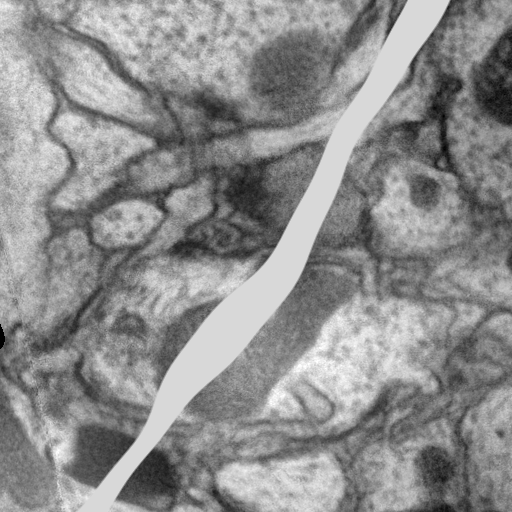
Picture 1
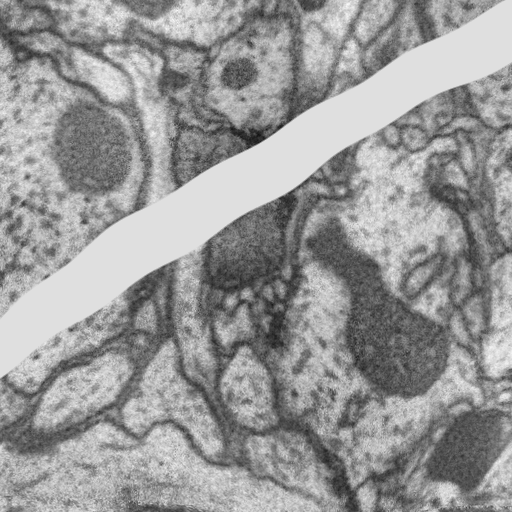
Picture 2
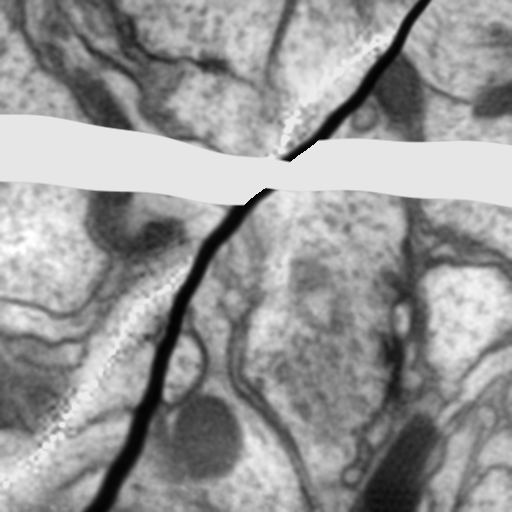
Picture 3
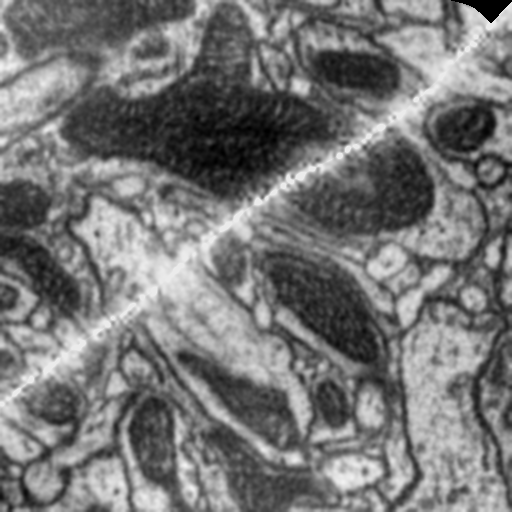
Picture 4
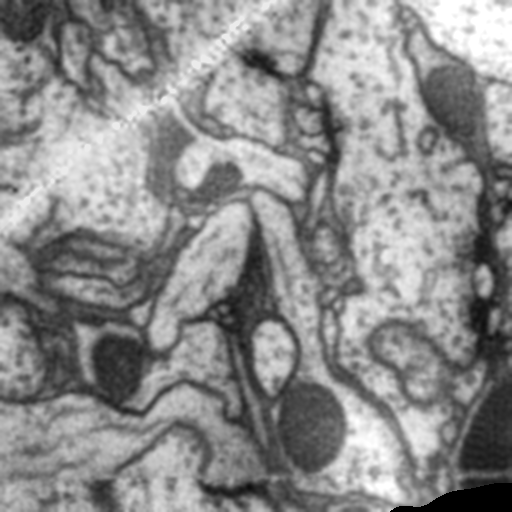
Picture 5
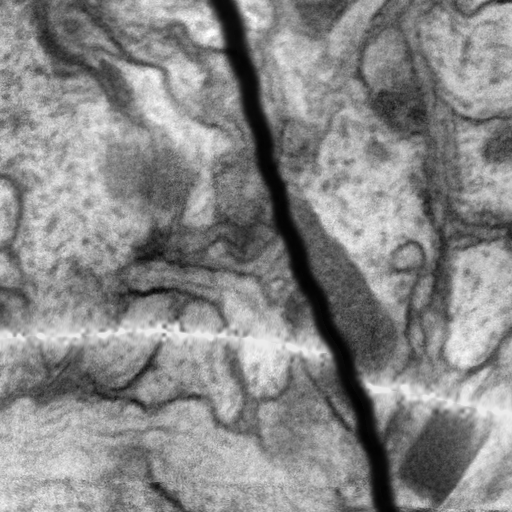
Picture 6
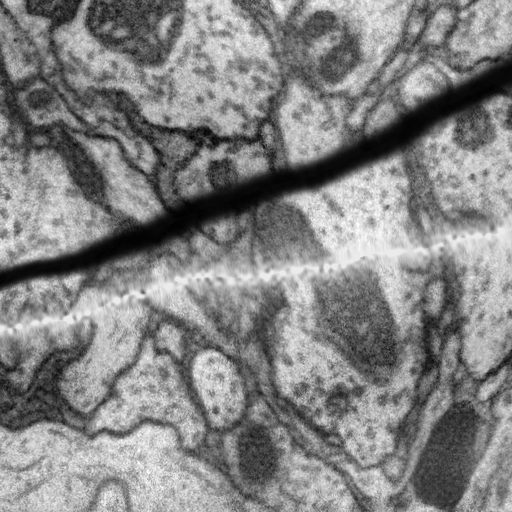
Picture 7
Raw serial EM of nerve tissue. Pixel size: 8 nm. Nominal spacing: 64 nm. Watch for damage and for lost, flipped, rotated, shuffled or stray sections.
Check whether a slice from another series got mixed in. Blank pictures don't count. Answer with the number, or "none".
4

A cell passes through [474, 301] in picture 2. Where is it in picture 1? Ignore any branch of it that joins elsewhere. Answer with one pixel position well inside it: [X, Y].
[268, 445]

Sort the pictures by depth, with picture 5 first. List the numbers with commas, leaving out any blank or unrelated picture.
5, 3, 7, 6, 1, 2

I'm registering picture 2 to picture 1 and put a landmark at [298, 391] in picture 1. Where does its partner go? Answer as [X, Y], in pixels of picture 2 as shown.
[420, 281]

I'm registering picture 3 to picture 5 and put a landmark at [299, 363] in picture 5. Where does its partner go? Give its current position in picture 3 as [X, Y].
[205, 374]

